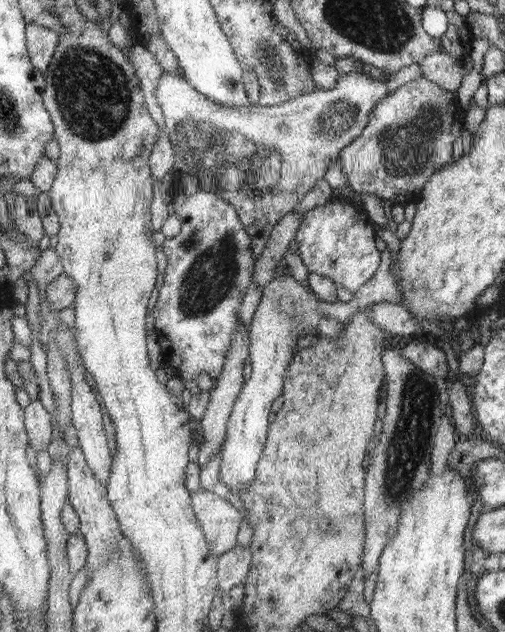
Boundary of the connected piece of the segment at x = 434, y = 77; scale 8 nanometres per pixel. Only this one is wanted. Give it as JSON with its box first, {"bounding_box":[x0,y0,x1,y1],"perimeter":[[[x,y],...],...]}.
{"bounding_box":[421,51,473,92],"perimeter":[[[445,51],[442,53],[429,53],[421,63],[423,79],[435,82],[442,89],[456,92],[463,81],[463,77],[473,69],[471,56],[458,59]]]}

